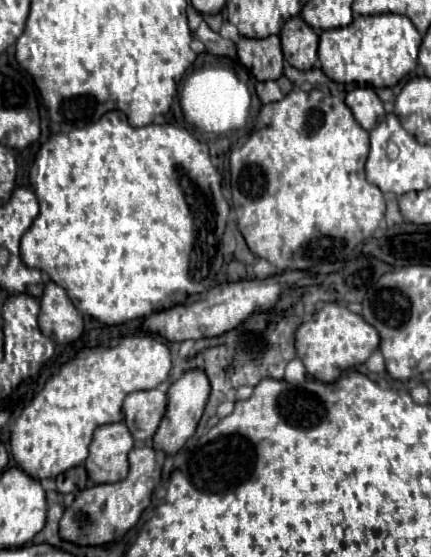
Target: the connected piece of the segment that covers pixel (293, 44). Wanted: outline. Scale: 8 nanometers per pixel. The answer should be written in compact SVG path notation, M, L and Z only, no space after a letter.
M291 17L281 33L283 55L295 69L311 69L317 63L319 35L303 21L303 17Z

